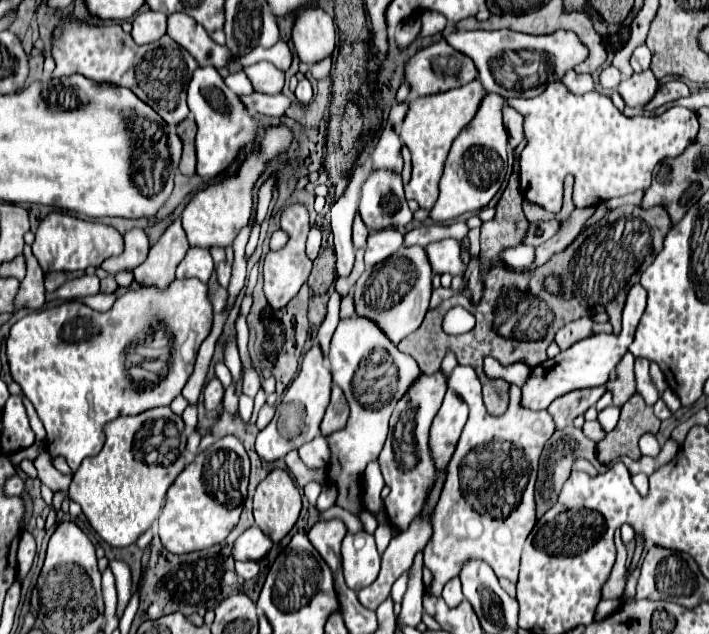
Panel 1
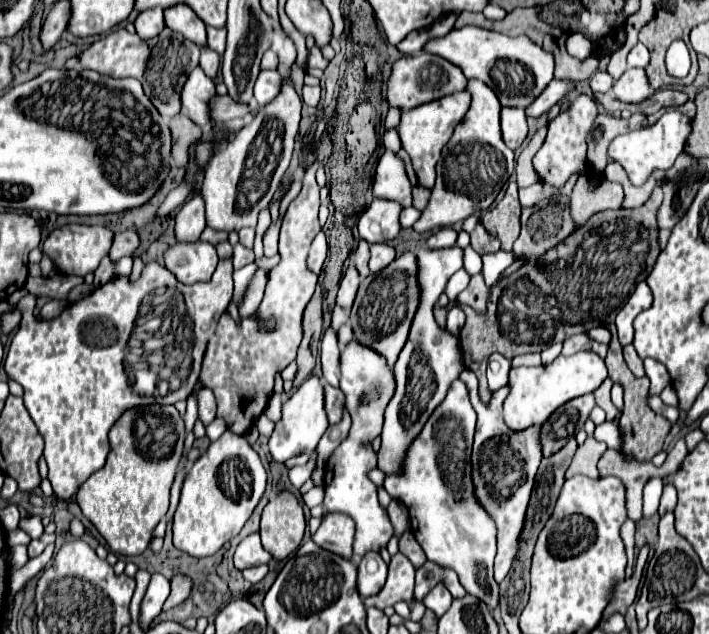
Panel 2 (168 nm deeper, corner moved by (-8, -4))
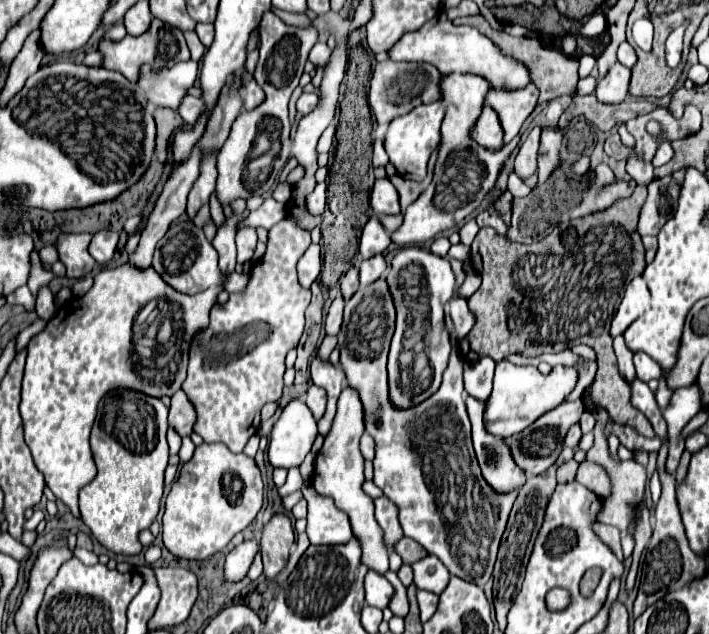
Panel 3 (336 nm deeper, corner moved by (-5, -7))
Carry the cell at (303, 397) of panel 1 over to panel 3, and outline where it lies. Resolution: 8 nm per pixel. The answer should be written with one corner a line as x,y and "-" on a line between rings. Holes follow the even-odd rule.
294,398
282,410
282,416
272,428
268,444
268,460
276,468
300,466
318,436
316,420
304,400

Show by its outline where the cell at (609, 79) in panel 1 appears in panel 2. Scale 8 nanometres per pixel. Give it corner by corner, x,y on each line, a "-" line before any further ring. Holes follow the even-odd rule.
599,71
599,73
595,73
595,75
591,77
591,89
593,89
593,91
607,93
607,91
611,89
611,85
613,85
613,79
611,79
611,75
609,75
607,71

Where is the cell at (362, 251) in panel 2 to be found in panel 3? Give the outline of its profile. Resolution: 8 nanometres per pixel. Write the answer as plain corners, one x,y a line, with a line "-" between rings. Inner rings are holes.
351,267
348,272
340,278
340,286
342,286
342,294
348,300
359,287
359,272
356,267

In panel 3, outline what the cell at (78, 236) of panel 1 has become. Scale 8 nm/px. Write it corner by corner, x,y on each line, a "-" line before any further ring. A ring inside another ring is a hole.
68,234
58,236
56,250
60,256
60,262
66,266
68,278
82,278
96,266
96,260
88,254
88,244
92,236
90,234

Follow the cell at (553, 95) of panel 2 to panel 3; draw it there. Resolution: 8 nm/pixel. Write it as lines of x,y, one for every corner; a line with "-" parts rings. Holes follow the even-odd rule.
530,84
522,90
514,90
514,92
508,92
504,88
500,88
500,90
490,88
486,104
498,112
504,134
506,134
504,142
508,144
514,136
520,134
524,120
534,112
534,108
538,104
538,92
536,92
534,84

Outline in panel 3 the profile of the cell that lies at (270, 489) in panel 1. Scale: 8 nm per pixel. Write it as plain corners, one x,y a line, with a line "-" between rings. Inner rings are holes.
274,514
262,528
260,548
264,560
264,574
266,578
276,578
282,566
288,562
290,548
294,544
294,526
286,514

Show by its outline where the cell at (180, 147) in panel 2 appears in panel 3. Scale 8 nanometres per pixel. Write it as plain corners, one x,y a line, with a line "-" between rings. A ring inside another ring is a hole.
156,108
154,112
158,136
156,136
156,158
166,164
168,162
168,144
170,136
176,132
176,128
184,128
184,122
180,120
180,114
170,108

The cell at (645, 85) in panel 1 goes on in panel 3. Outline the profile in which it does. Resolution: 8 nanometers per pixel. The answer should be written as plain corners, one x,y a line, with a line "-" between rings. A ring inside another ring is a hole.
614,64
608,74
598,82
596,88
596,98
604,104
620,104
624,102
630,94
628,94
628,86
630,86
630,68
624,68
622,64

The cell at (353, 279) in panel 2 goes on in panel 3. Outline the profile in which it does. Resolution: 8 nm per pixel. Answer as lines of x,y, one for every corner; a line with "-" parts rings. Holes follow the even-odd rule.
336,296
336,300
330,304
330,310
328,310
328,316
326,316
326,322
324,322
324,328
326,328
326,334
338,334
340,332
340,326
342,326
342,312
344,312
344,296

